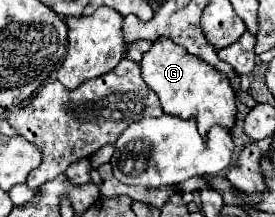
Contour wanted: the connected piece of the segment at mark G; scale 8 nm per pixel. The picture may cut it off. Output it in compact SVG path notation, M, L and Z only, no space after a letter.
M157 38L153 46L143 54L141 72L145 84L159 96L163 112L191 118L195 116L201 126L201 134L205 134L211 126L235 126L237 118L237 104L235 92L229 86L229 78L219 72L215 66L195 58L183 50L183 46L175 44L171 38Z

